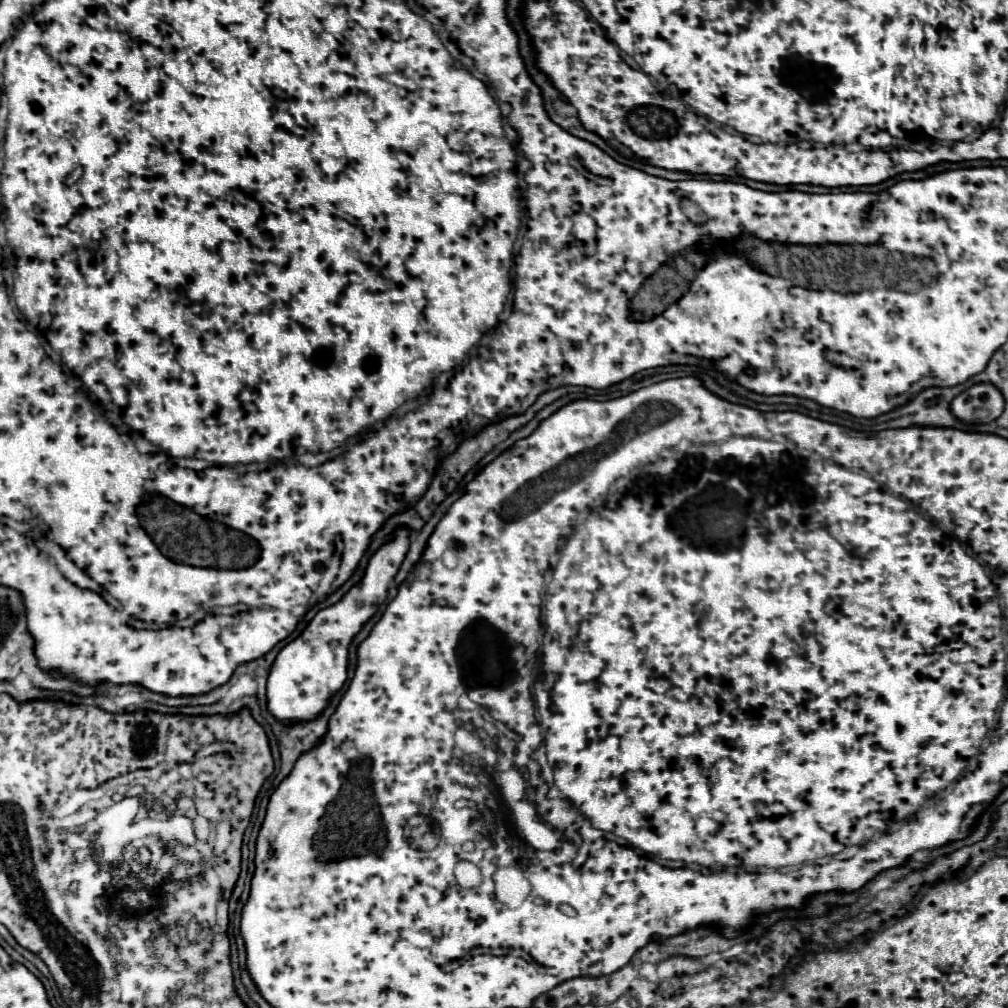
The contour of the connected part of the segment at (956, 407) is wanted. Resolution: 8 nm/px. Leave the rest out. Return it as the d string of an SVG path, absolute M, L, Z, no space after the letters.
M974 384L972 388L958 394L952 404L950 412L962 422L992 422L1004 410L1004 398L1000 390L992 384Z

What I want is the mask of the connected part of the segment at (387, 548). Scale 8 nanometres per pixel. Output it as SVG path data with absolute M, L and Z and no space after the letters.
M406 528L398 530L396 538L384 544L368 562L366 574L362 582L342 598L342 602L332 608L320 610L314 620L306 626L306 630L286 644L276 656L270 676L268 676L268 712L280 720L282 724L296 724L300 720L314 720L324 712L330 698L344 686L348 674L348 648L354 636L362 630L362 626L378 612L378 606L388 596L388 584L396 576L406 552L408 552L408 536Z

